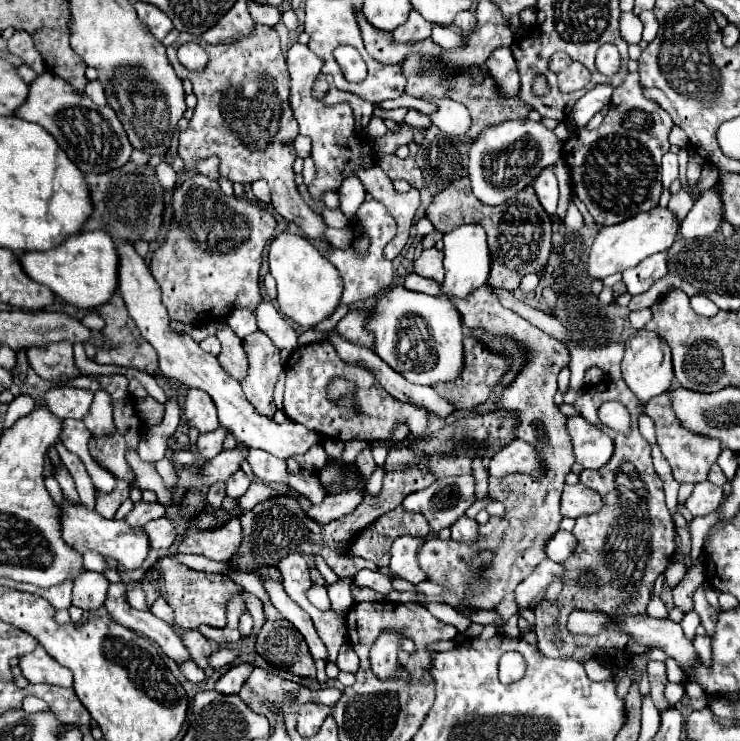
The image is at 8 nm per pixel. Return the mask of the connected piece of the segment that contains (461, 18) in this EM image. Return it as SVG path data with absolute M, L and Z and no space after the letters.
M468 9L468 11L458 13L458 17L454 19L454 23L456 23L456 25L462 29L462 33L470 33L470 31L474 29L474 25L476 25L474 11L472 11L472 9Z

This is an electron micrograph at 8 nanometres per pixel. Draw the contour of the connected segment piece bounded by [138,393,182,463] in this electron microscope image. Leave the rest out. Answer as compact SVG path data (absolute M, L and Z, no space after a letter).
M178 393L172 395L168 401L166 401L166 415L164 415L164 421L156 427L150 427L142 437L140 437L140 443L138 443L138 455L142 461L150 461L150 463L156 463L158 459L164 457L166 453L166 447L168 447L168 437L172 437L176 433L176 427L180 423L180 415L182 415L182 407L178 403Z

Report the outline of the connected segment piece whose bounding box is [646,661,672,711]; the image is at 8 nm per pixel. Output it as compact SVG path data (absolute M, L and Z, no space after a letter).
M652 661L646 667L646 673L650 677L650 695L654 699L654 705L658 707L658 711L664 711L666 707L672 707L664 701L664 685L668 683L666 679L666 665L660 661Z

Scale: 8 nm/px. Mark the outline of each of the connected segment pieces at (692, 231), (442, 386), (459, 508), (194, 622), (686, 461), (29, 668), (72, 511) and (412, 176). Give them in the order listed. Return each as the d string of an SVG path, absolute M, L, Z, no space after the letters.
M706 189L696 201L686 219L680 223L680 233L686 239L708 237L712 235L722 223L722 203L716 189Z
M464 337L464 369L460 373L460 377L456 377L456 381L448 381L448 383L438 383L432 385L432 389L438 389L440 397L446 397L446 401L450 401L456 409L474 409L478 403L484 403L490 395L490 387L494 387L498 383L498 379L506 373L508 361L500 355L488 353L476 339L472 337Z
M472 475L442 477L436 479L434 485L410 493L410 497L402 501L402 507L422 513L428 519L432 533L438 533L440 529L454 525L454 521L476 501L474 487Z
M164 557L158 563L158 571L166 579L166 601L174 609L176 625L182 629L198 629L198 625L210 627L224 627L226 625L226 605L232 596L242 590L228 577L220 574L211 574L184 567L174 557Z
M668 389L666 393L654 397L646 403L646 415L652 417L652 421L656 425L656 443L662 449L662 455L666 457L666 461L670 463L672 475L678 483L706 481L710 467L718 459L720 445L718 445L718 441L714 441L710 437L698 437L698 433L690 433L690 429L682 429L682 425L678 425L678 417L674 417L674 409L670 405L672 391L674 389Z
M40 645L28 655L20 655L20 669L22 675L30 683L50 683L50 685L60 685L60 687L72 687L72 673L58 665Z
M62 495L62 503L58 505L60 511L60 525L62 525L62 539L80 555L86 551L94 551L106 559L114 559L122 571L136 571L142 567L148 549L148 539L142 529L132 529L124 521L104 519L96 513L96 509L86 509L82 503L70 501Z
M390 153L390 155L380 155L378 165L388 173L388 177L390 177L392 181L404 179L404 181L408 181L412 187L416 187L416 189L424 189L424 187L426 187L426 179L424 179L420 167L416 165L416 161L414 161L412 157L400 159L400 157L396 157L394 153Z

